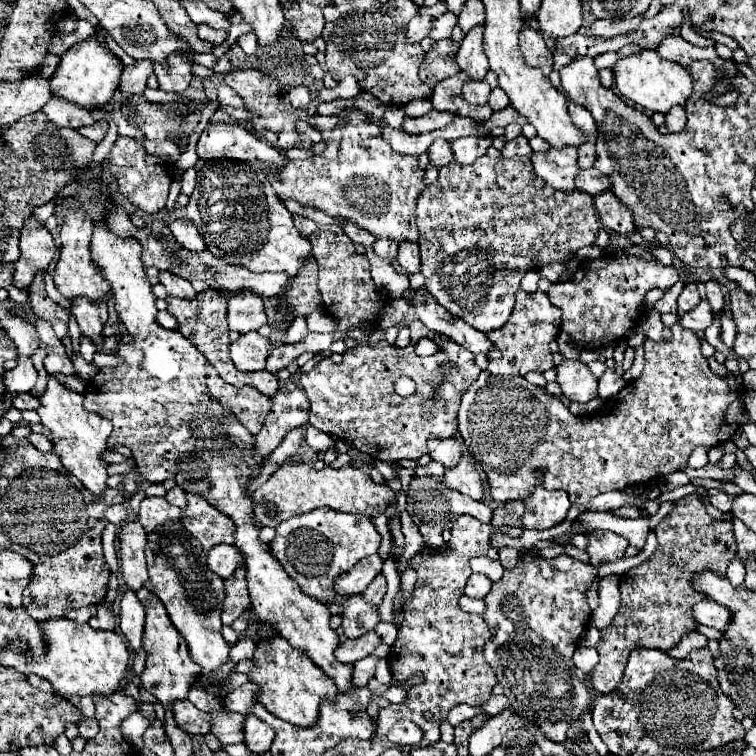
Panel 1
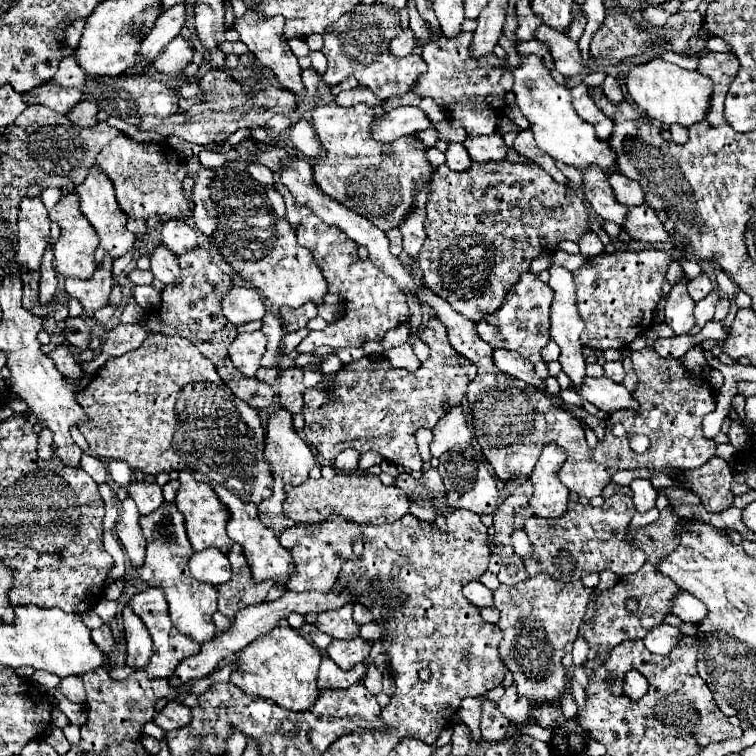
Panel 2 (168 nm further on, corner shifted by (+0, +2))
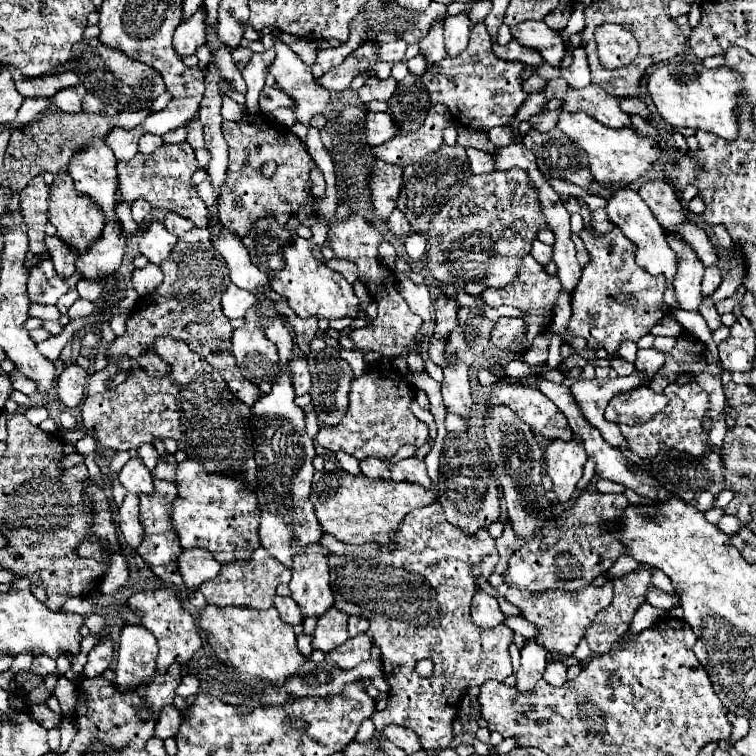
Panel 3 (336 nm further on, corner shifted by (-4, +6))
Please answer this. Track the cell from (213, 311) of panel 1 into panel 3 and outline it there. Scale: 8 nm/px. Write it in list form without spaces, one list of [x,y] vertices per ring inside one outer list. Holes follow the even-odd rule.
[[[198,227],[184,233],[178,239],[170,259],[166,263],[162,263],[160,269],[164,271],[162,285],[154,293],[150,293],[138,301],[134,313],[126,321],[128,323],[126,333],[122,337],[116,337],[108,345],[108,357],[106,357],[108,363],[118,363],[118,361],[130,357],[130,361],[138,361],[138,365],[144,365],[148,373],[164,375],[168,371],[166,369],[168,365],[164,361],[160,361],[160,357],[156,357],[156,355],[144,357],[140,353],[154,343],[154,337],[172,335],[174,339],[186,341],[192,351],[206,357],[206,361],[222,373],[230,391],[238,399],[242,399],[246,405],[252,407],[258,401],[258,397],[264,397],[264,395],[258,389],[258,385],[248,383],[248,379],[240,375],[236,359],[230,353],[230,341],[232,341],[234,329],[230,325],[230,319],[226,319],[226,315],[222,315],[222,307],[220,307],[222,291],[226,291],[226,287],[230,285],[230,277],[228,277],[228,267],[226,267],[224,259],[212,247],[210,233],[206,229],[198,229]]]

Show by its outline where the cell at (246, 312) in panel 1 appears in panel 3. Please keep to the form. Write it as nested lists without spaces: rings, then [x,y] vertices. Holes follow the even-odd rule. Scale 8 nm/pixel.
[[[232,283],[226,287],[222,295],[222,311],[228,319],[244,317],[244,313],[256,303],[256,297],[248,291],[242,291],[240,287],[234,287]]]

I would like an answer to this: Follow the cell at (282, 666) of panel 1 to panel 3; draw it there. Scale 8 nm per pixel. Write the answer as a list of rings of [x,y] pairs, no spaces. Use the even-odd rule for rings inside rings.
[[[206,605],[200,613],[200,629],[206,633],[210,651],[220,661],[232,665],[238,673],[260,677],[278,687],[302,667],[306,657],[296,647],[296,635],[288,623],[282,623],[276,607],[266,611],[246,607],[212,607]]]

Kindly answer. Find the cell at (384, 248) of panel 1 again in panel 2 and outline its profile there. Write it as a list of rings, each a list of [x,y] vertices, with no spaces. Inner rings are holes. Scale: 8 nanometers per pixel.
[[[394,227],[394,229],[386,231],[386,237],[390,239],[390,253],[394,257],[398,257],[402,253],[402,235],[400,235],[400,229]]]

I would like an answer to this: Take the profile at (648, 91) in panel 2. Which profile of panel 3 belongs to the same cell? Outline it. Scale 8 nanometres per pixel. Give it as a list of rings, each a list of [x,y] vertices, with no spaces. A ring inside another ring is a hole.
[[[674,63],[658,65],[648,77],[648,93],[652,103],[656,105],[662,119],[672,127],[692,127],[714,133],[722,139],[736,139],[738,121],[734,117],[734,107],[738,105],[736,97],[742,91],[740,75],[730,67],[714,67],[714,69],[696,69],[692,77],[684,77],[682,73],[674,73]]]

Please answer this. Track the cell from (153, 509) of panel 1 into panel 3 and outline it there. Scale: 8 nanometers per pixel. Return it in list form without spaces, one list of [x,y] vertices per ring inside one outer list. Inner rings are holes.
[[[130,459],[120,475],[118,475],[120,483],[130,491],[130,493],[150,493],[154,491],[154,479],[152,479],[152,473],[148,471],[148,467],[140,461],[140,459]]]

